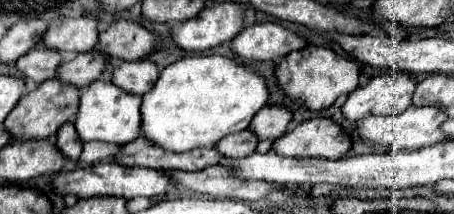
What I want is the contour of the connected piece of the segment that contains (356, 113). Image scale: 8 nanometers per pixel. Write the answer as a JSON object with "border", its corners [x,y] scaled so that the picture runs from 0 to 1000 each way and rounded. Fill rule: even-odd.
{"border":[[[848,341],[769,435],[751,519],[773,575],[817,537],[879,537],[905,491],[910,425],[914,379],[896,341]]]}

